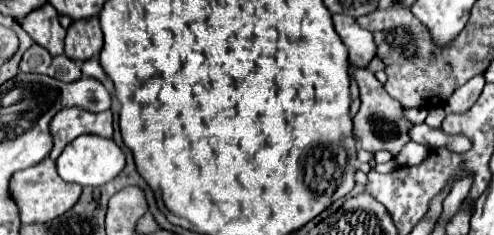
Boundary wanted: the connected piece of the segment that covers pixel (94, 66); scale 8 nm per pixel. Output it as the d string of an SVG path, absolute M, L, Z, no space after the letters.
M96 57L82 63L82 73L84 73L86 77L94 77L94 79L104 81L106 85L110 85L110 83L108 83L108 77L106 77L106 73L104 73L104 69L100 67L100 61L98 61Z

